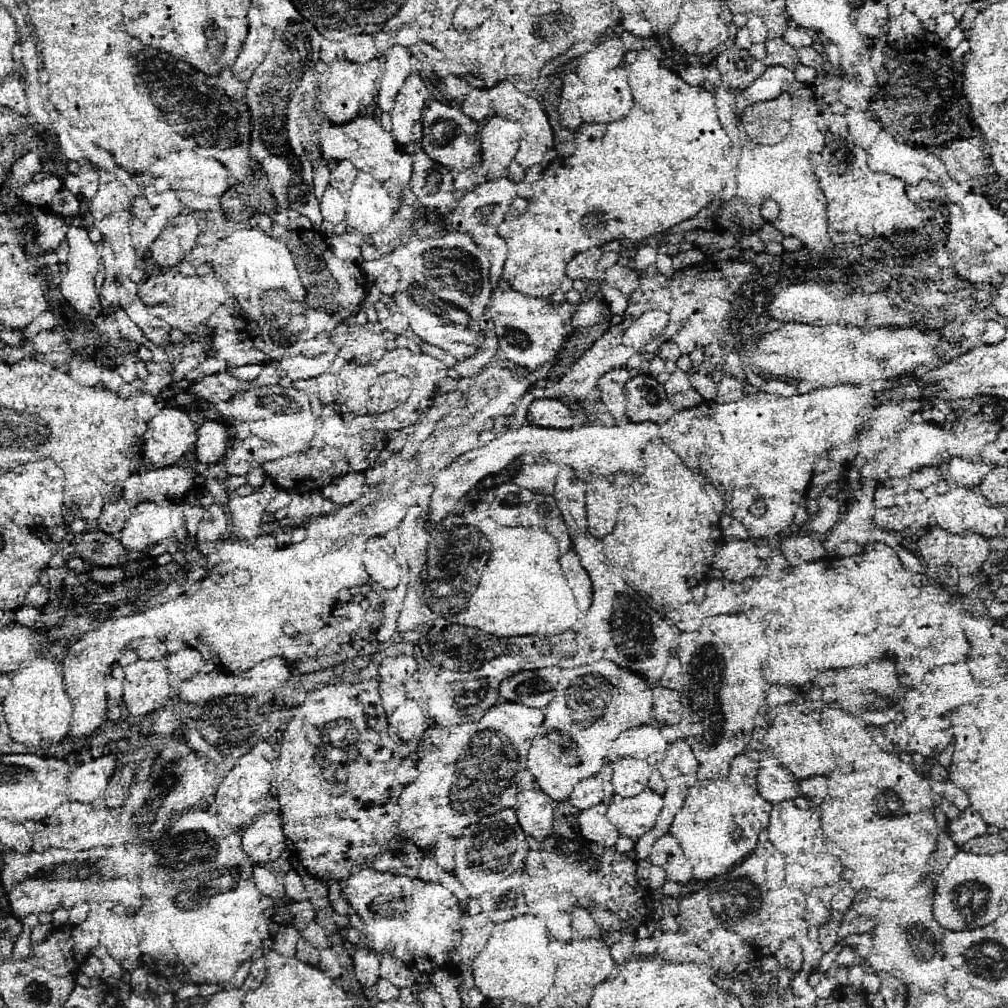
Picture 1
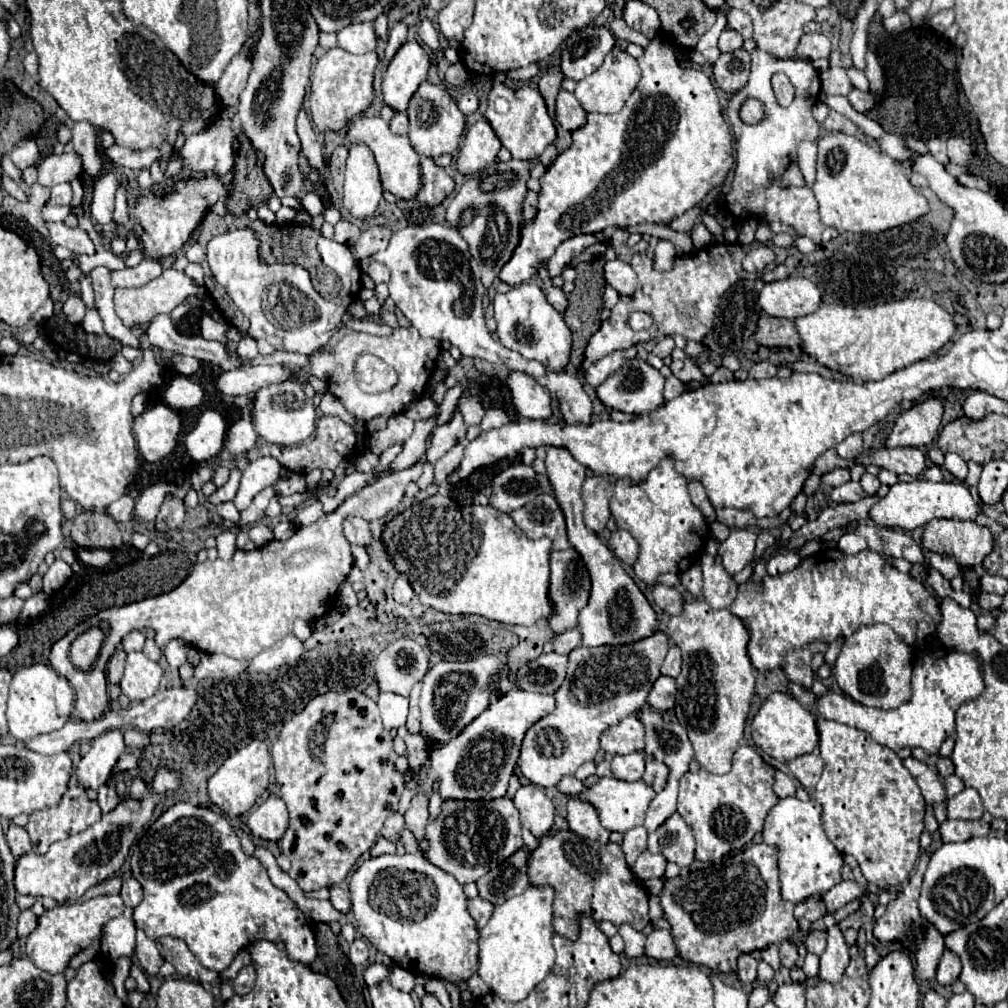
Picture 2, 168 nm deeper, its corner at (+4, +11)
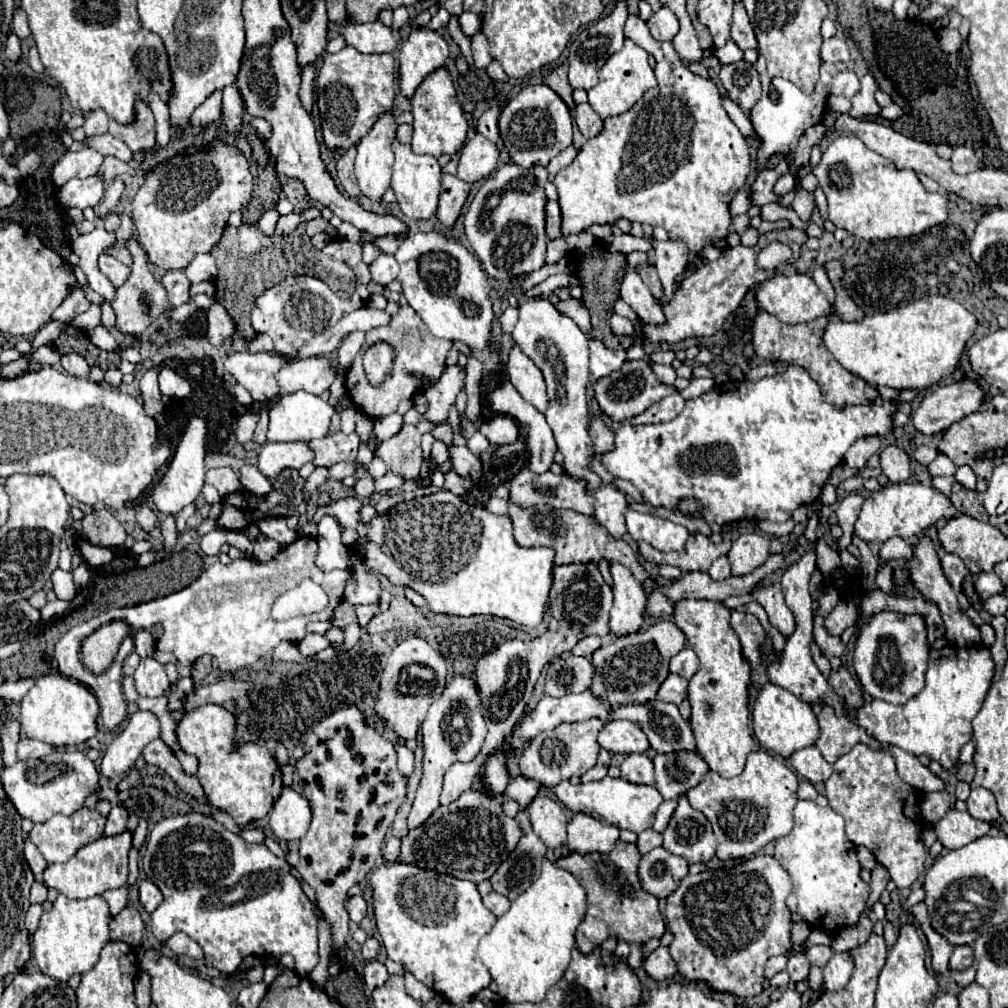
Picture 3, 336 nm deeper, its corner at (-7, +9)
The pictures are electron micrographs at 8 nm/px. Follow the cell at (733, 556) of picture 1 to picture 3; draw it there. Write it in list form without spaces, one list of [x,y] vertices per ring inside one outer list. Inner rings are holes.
[[[759,532],[739,536],[733,542],[727,558],[733,576],[745,576],[753,572],[757,566],[765,564],[765,558],[769,558],[769,536],[763,536]]]

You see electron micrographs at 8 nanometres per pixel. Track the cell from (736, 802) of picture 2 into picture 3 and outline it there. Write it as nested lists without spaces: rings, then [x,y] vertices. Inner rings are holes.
[[[765,750],[751,752],[745,770],[735,778],[721,778],[717,772],[709,772],[701,784],[687,792],[687,798],[695,810],[701,810],[717,836],[717,858],[735,860],[753,856],[769,842],[789,834],[793,830],[793,808],[797,804],[797,776],[785,766],[784,759],[771,756]]]

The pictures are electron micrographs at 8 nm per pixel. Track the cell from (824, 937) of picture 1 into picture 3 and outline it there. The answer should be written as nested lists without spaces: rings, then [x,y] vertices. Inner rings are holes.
[[[813,946],[813,948],[809,948],[805,952],[805,956],[809,958],[809,962],[813,966],[821,966],[823,968],[829,962],[829,958],[833,956],[833,950],[829,946]]]

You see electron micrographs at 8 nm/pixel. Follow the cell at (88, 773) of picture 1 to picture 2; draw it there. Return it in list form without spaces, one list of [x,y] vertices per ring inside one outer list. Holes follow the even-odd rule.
[[[120,730],[104,732],[92,740],[92,748],[80,758],[76,766],[76,778],[84,788],[100,788],[106,784],[118,756],[124,752],[124,740]]]

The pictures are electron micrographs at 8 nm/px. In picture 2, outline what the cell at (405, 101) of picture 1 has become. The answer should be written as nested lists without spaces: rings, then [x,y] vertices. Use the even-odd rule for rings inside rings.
[[[418,42],[402,44],[402,48],[396,52],[384,74],[384,102],[396,112],[406,110],[418,86],[426,80],[428,68],[428,54]]]

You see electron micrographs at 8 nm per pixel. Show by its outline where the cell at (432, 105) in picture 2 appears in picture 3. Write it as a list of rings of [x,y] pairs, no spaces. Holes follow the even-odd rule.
[[[437,68],[433,70],[415,90],[411,98],[413,106],[413,140],[411,140],[411,150],[415,154],[433,154],[439,158],[441,154],[455,154],[463,148],[463,142],[467,138],[467,120],[463,116],[463,108],[457,102],[457,92],[453,86],[453,78],[447,68]]]

